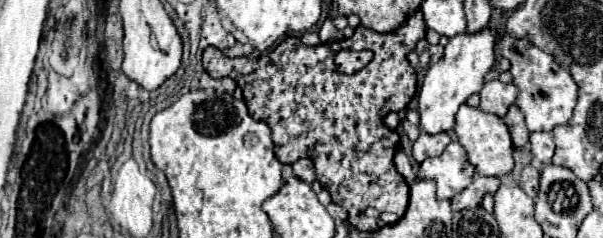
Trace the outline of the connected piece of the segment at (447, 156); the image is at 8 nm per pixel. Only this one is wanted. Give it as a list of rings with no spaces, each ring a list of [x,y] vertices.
[[[451,142],[437,158],[427,158],[419,166],[419,176],[437,182],[437,198],[451,200],[463,188],[471,184],[473,166],[459,142]]]

